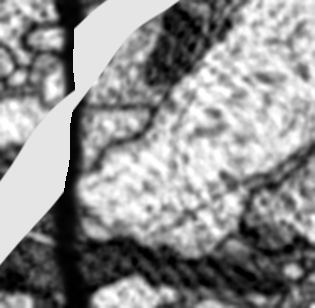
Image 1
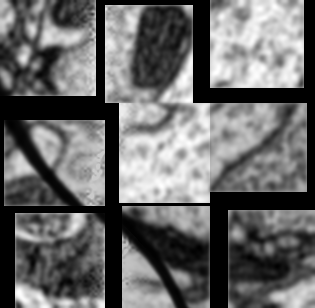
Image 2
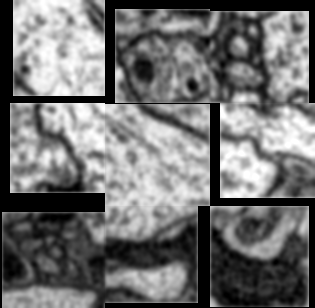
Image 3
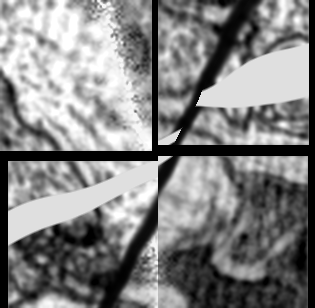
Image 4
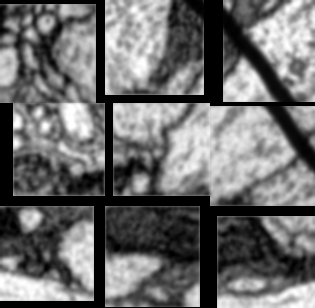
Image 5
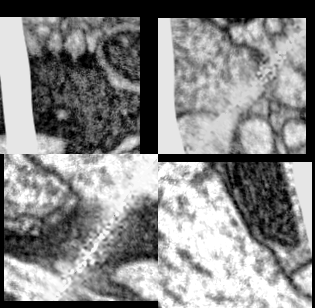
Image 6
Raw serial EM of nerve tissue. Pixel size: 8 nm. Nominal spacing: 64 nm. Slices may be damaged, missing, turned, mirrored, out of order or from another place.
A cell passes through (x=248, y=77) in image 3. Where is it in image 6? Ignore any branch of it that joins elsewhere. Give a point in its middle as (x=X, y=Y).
(x=288, y=88)

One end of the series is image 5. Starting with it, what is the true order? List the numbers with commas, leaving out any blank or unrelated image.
5, 6, 2, 1, 4, 3

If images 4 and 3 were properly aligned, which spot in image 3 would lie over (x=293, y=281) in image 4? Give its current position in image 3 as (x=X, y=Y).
(x=301, y=261)

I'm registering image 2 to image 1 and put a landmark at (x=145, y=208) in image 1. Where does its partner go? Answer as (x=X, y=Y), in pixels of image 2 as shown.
(x=143, y=195)

